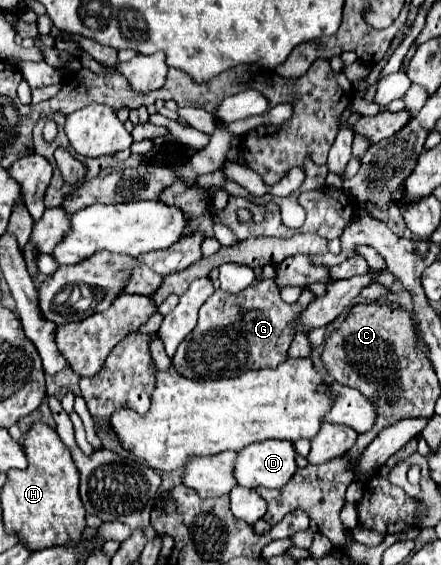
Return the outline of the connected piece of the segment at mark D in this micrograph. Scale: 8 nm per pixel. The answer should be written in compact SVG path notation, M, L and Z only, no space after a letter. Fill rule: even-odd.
M270 439L238 451L236 481L242 487L280 489L296 473L296 447L292 441Z

